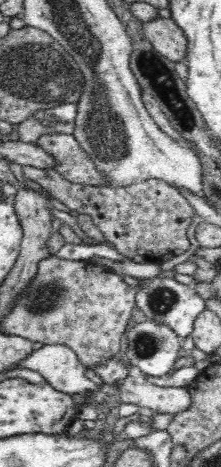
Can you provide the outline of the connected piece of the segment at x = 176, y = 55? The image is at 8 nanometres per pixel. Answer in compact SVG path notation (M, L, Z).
M159 17L143 25L146 39L152 43L156 53L167 57L175 64L187 58L188 40L183 29L171 19Z

